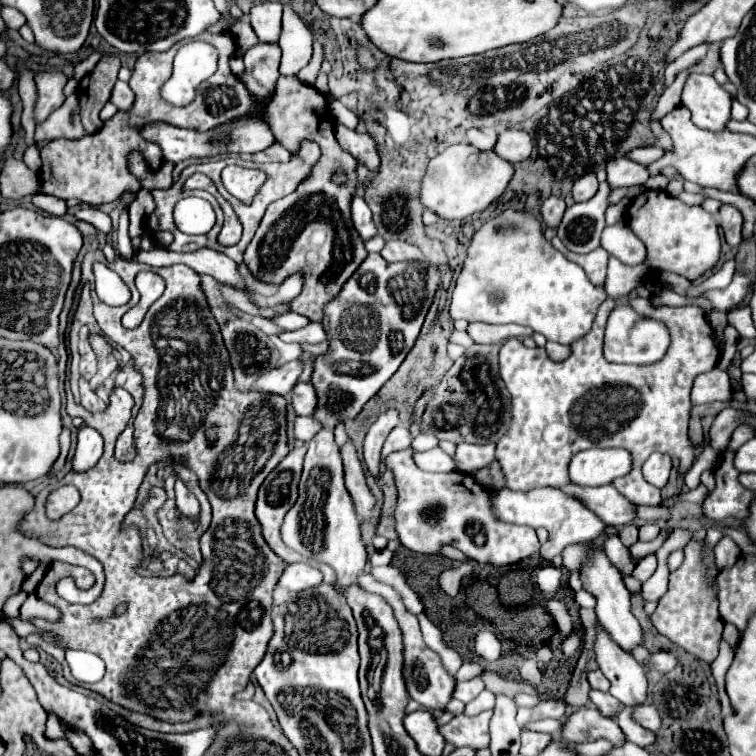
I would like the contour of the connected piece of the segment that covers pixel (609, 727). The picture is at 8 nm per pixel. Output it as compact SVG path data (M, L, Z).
M582 708L566 720L562 726L562 738L566 742L594 742L604 738L614 748L620 748L626 742L624 732L612 718L606 718L598 710L590 708Z

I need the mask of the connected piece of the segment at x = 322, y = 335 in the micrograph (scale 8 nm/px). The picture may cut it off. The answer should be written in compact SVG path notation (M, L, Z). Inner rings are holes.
M310 321L306 328L282 332L280 339L284 342L313 341L313 343L320 343L326 339L326 332L322 324Z

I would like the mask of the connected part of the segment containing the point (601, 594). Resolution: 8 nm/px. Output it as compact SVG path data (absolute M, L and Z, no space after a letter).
M584 542L584 546L588 548L588 560L582 564L582 570L580 570L582 586L584 586L584 590L588 590L596 598L598 622L608 630L608 634L614 638L614 642L620 644L620 648L630 652L636 644L642 642L640 624L630 612L630 592L624 586L620 570L608 560L604 548L594 548L592 542Z

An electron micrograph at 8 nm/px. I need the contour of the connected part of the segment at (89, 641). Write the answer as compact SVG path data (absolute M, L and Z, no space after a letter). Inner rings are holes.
M116 260L114 264L108 264L108 266L112 266L112 270L114 270L114 272L126 282L126 286L132 290L132 300L130 300L126 306L112 308L112 306L104 306L102 302L98 302L96 294L92 292L94 316L96 316L96 320L98 320L102 332L108 334L116 344L120 344L120 346L134 358L134 368L142 374L144 402L142 402L142 414L136 416L136 432L134 432L136 446L138 446L138 454L136 454L136 460L134 460L134 462L126 462L126 464L124 464L124 462L118 462L118 460L114 458L114 442L116 442L116 438L118 438L120 432L122 432L120 414L110 414L108 408L102 410L102 412L88 412L82 404L76 404L74 398L68 398L66 412L68 412L72 418L74 418L74 416L84 418L86 426L92 426L92 428L96 428L96 430L102 434L102 438L104 438L104 454L102 454L100 462L98 462L92 470L88 470L88 472L84 472L84 474L72 474L72 472L68 472L64 478L58 480L58 484L74 484L74 486L78 488L78 492L80 492L80 504L78 504L72 512L64 514L60 520L48 520L48 518L46 518L46 514L44 514L44 502L46 502L46 496L54 490L54 484L48 484L48 486L36 496L36 504L34 504L32 512L28 512L28 514L22 518L22 522L20 522L20 532L24 532L26 536L38 538L38 540L44 542L44 544L76 546L78 550L90 554L92 558L96 558L96 560L104 566L106 582L104 582L104 590L102 590L102 594L100 594L100 598L98 598L96 602L86 604L86 606L82 606L82 604L68 604L68 602L64 602L64 600L56 594L54 584L56 584L58 576L54 576L54 574L50 572L48 578L44 578L42 584L38 586L36 596L38 596L38 598L44 598L44 602L52 602L54 606L60 606L60 610L64 610L64 626L48 626L48 622L44 622L44 620L40 620L40 618L34 618L34 620L30 620L30 622L32 622L38 630L44 630L44 632L50 632L50 634L68 634L66 644L60 644L60 642L46 642L40 634L28 634L26 640L28 640L30 646L34 646L34 648L38 646L38 648L42 648L44 652L48 652L50 656L54 656L54 658L62 664L64 678L66 678L70 684L76 684L76 686L88 688L88 690L92 690L92 692L98 692L98 694L102 694L106 700L110 700L110 702L114 702L114 704L120 704L122 708L128 708L128 710L140 712L140 714L150 714L150 716L154 716L154 718L160 720L160 722L168 722L168 724L190 722L190 720L194 720L194 718L200 716L200 714L220 712L222 706L226 706L226 704L234 698L236 692L242 692L242 690L246 688L254 666L264 658L264 652L266 652L266 646L268 646L268 638L272 638L272 618L270 618L272 590L274 590L274 586L276 586L276 582L278 582L278 578L280 578L280 574L282 574L282 570L284 570L286 564L284 564L284 562L268 548L268 544L264 542L264 538L262 538L262 534L260 534L260 524L256 522L256 516L254 516L254 502L256 502L256 492L258 492L260 484L264 482L264 478L266 478L266 476L278 466L278 462L288 454L288 448L286 448L286 400L280 398L280 396L272 396L272 394L256 394L256 392L244 392L244 394L242 394L242 392L236 390L234 378L232 378L232 368L230 368L230 362L228 362L228 352L226 352L224 342L222 342L222 336L220 336L220 328L216 326L216 320L212 318L212 314L210 314L210 310L208 310L208 304L204 302L204 294L202 294L202 290L200 290L198 274L196 274L192 268L188 268L188 266L184 266L184 264L166 266L166 268L154 268L154 272L158 272L158 274L166 280L166 290L164 290L164 294L154 302L154 306L148 310L148 314L146 314L146 318L144 318L144 322L142 322L142 326L138 326L136 330L124 330L122 324L120 324L120 318L122 318L122 314L132 308L140 298L140 294L134 284L136 274L142 272L142 270L150 270L150 266L136 266L136 262L124 262L124 260ZM188 352L200 354L200 362L178 362L178 358L180 358L180 356L186 356ZM162 366L164 366L164 376L160 376L160 380L158 380L158 372L160 372ZM160 384L164 386L164 396L162 396ZM210 426L212 426L212 428L214 428L214 426L218 428L218 436L216 436L216 442L214 442L212 446L208 446L208 440L206 440L206 430L208 430ZM164 460L180 460L182 464L186 464L186 466L198 476L200 488L204 490L204 494L208 496L208 500L210 500L210 504L212 504L212 524L210 524L210 528L204 532L204 536L202 536L202 540L200 540L200 548L202 548L204 562L202 562L198 574L194 576L194 580L190 580L190 582L188 582L184 576L172 576L172 578L144 578L144 576L138 576L138 574L134 572L134 568L140 564L140 540L132 540L132 538L136 536L136 530L134 530L134 528L128 528L128 530L124 530L124 532L120 530L120 522L122 522L122 518L132 510L132 506L134 506L134 502L136 502L136 496L138 496L138 488L140 488L140 484L142 484L142 480L144 480L148 468L150 468L152 464L158 464L158 462L164 462ZM120 604L128 604L128 608L126 608L126 612L116 614L116 608L118 608ZM66 648L72 648L72 650L86 650L86 652L92 652L92 654L100 656L100 658L106 662L106 676L104 676L100 682L96 682L96 684L84 684L84 682L74 680L74 676L70 674L70 668L68 668L68 664L66 664L66 660L64 660Z

